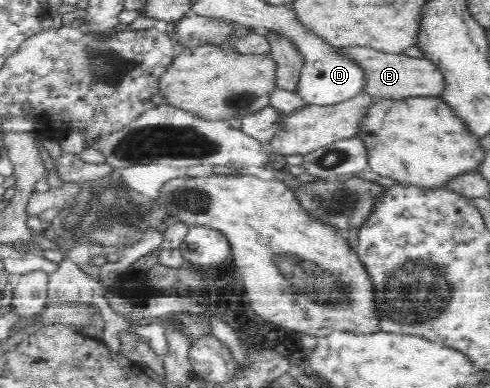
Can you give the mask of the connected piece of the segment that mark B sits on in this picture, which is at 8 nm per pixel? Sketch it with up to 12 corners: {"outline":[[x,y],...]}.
{"outline":[[369,46],[344,48],[368,71],[367,94],[441,98],[432,59]]}

